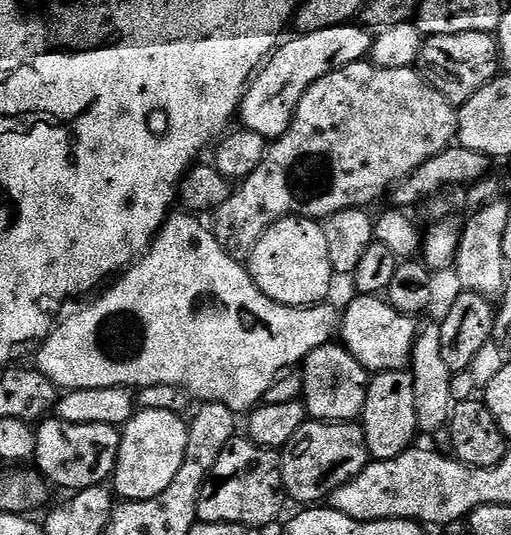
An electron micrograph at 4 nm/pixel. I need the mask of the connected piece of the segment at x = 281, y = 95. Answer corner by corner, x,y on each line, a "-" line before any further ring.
349,23
326,27
326,31
301,33
293,38
293,41
285,40
264,62
240,104
239,124
269,139
278,138
288,130
298,103
302,103
302,95
306,95
318,79
350,63
365,60
371,54
374,33
359,23

